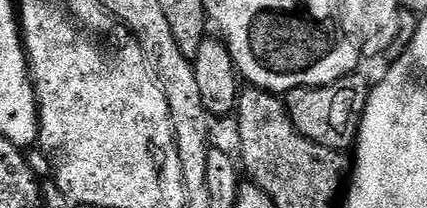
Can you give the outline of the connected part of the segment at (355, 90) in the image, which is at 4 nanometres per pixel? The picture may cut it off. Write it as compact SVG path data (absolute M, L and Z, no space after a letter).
M352 74L332 84L326 84L323 88L297 88L288 92L285 96L285 107L292 124L302 136L327 148L347 150L358 137L368 95L369 84L359 74Z

